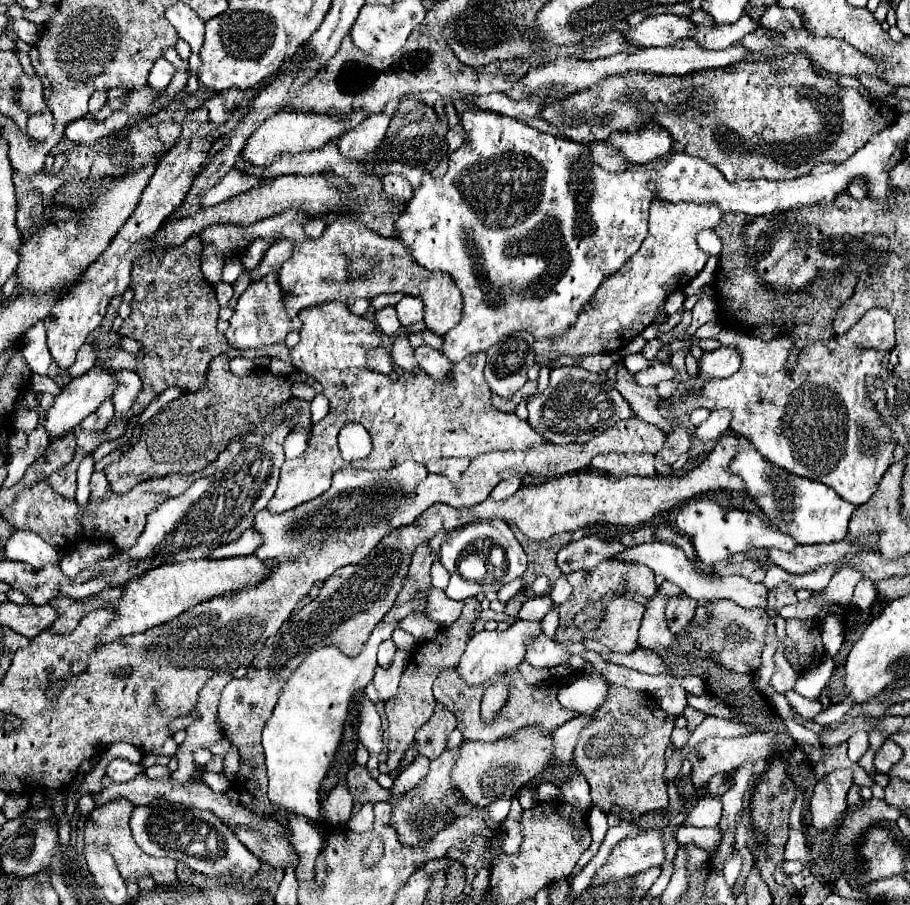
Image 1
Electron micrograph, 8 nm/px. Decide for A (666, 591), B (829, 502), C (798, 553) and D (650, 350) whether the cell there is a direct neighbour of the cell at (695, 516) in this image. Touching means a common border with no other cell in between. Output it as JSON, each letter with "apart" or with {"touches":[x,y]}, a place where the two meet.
{"A":"apart","B":{"touches":[784,532]},"C":{"touches":[783,550]},"D":"apart"}

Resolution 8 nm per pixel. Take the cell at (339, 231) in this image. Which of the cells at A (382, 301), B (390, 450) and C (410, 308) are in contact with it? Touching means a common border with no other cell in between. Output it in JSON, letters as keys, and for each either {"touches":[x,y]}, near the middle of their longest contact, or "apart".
{"A":{"touches":[388,291]},"B":{"touches":[320,304]},"C":{"touches":[422,302]}}

